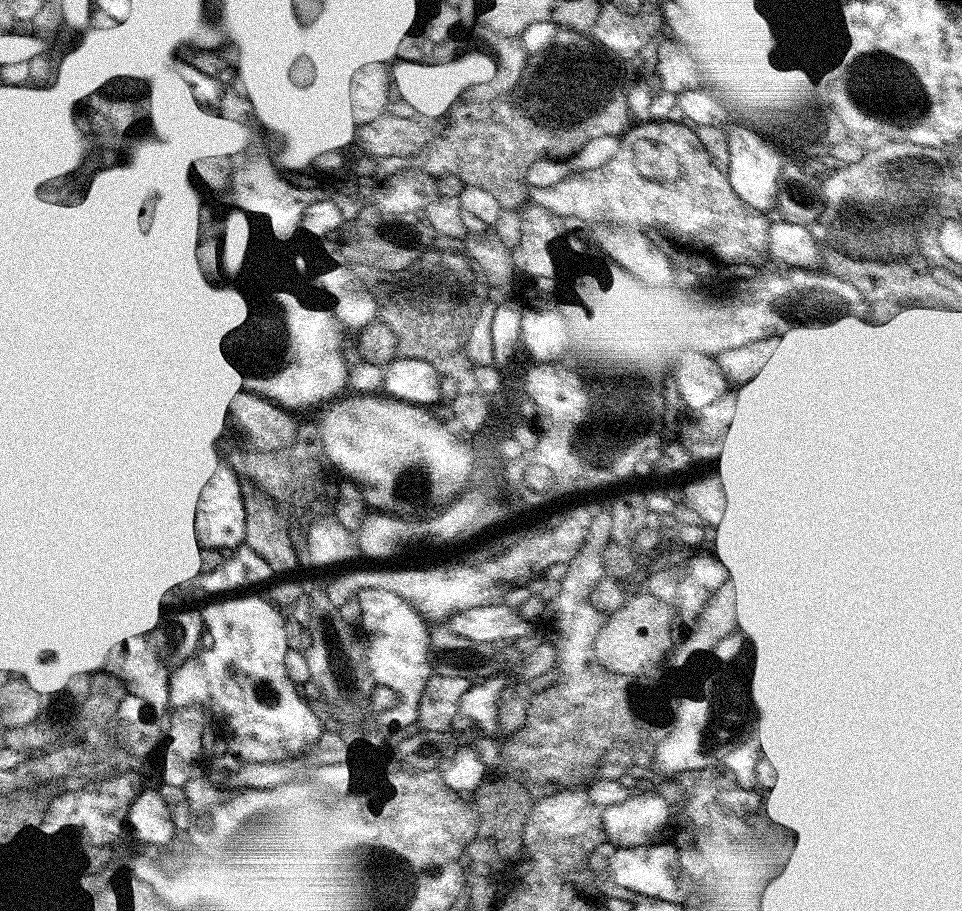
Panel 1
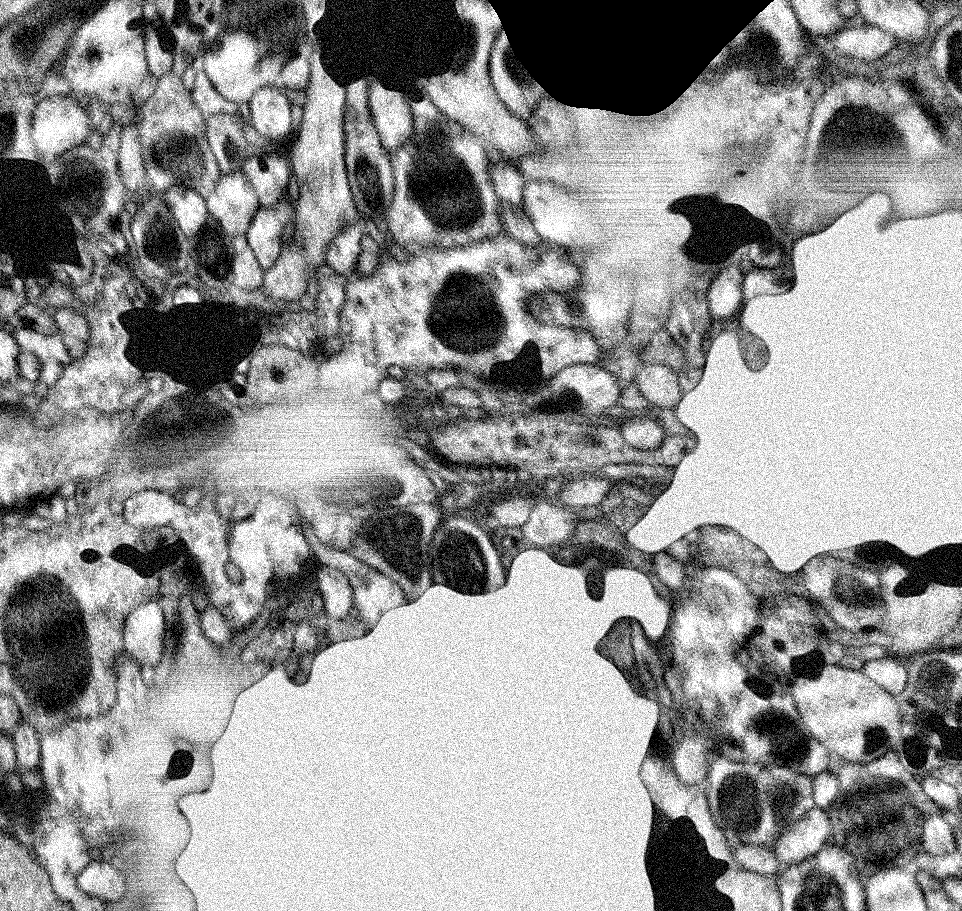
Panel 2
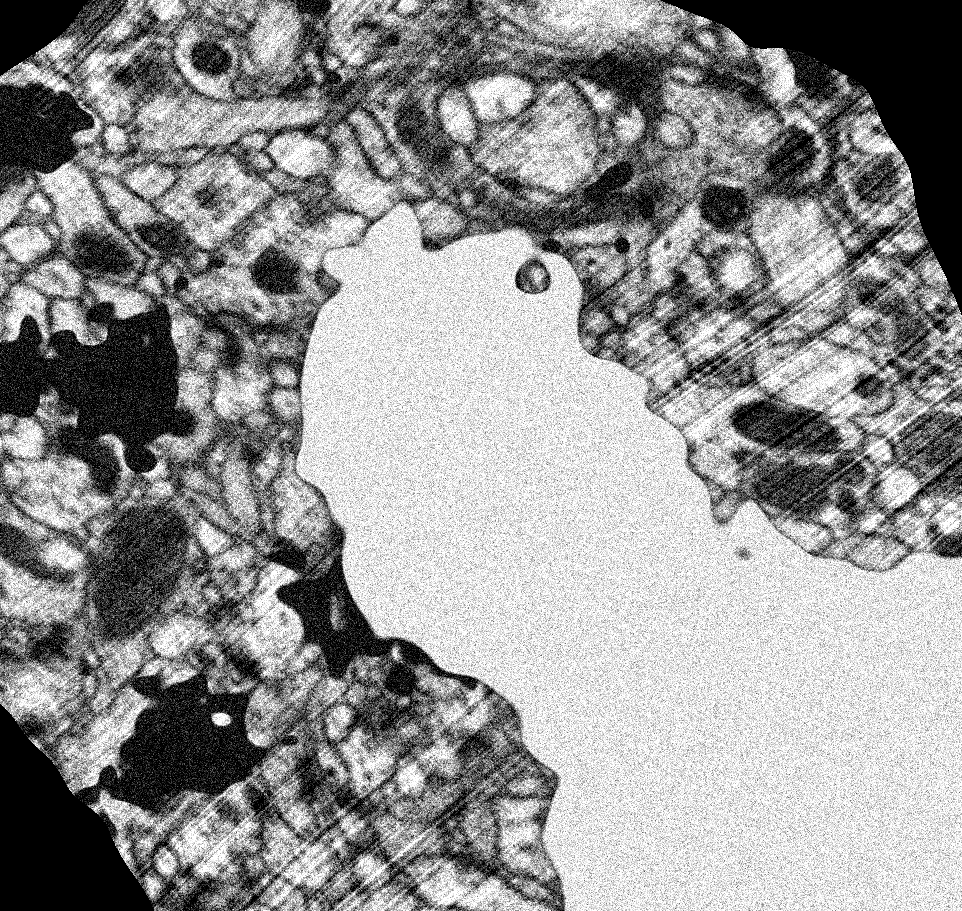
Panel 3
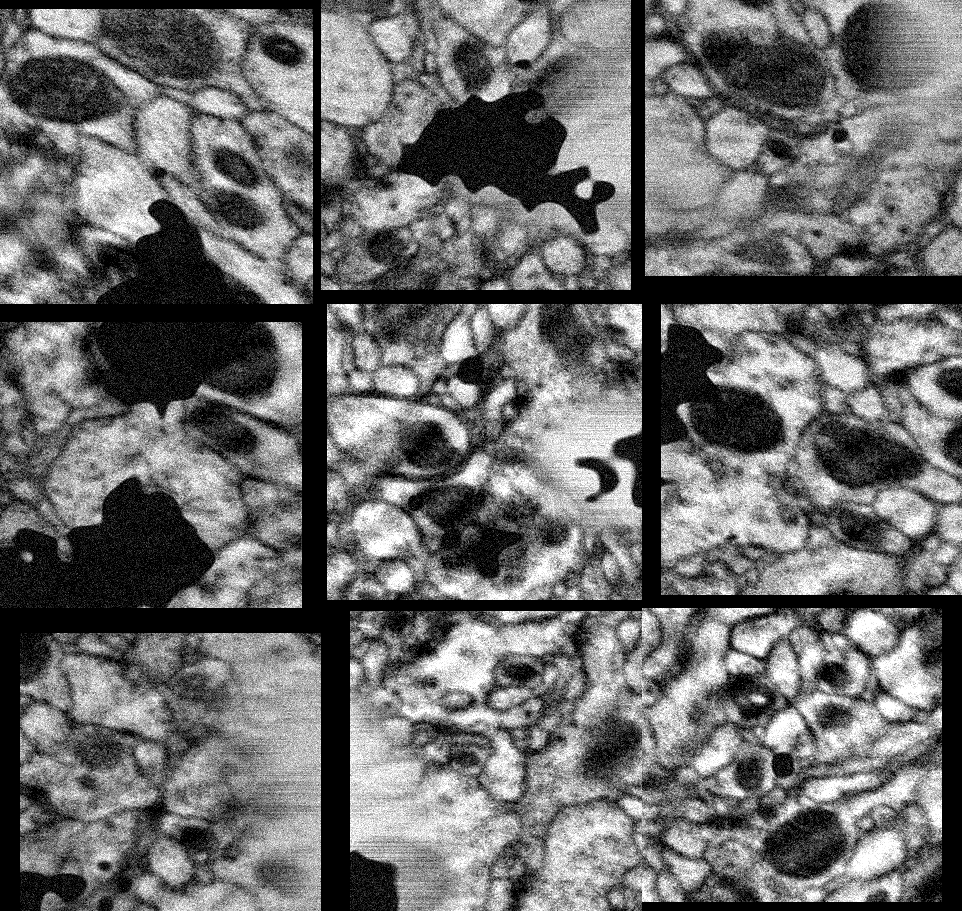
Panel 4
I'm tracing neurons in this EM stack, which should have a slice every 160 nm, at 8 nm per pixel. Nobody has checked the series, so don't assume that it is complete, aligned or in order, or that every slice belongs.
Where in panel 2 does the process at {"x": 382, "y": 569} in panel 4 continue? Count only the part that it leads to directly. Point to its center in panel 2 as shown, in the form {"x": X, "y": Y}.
{"x": 338, "y": 595}

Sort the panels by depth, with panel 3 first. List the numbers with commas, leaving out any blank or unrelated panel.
3, 2, 4, 1

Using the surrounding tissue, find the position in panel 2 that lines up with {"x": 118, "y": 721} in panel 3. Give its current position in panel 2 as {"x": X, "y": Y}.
{"x": 42, "y": 549}

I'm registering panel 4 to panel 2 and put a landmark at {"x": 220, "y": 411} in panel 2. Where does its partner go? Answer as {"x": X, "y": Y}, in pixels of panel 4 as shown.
{"x": 633, "y": 710}

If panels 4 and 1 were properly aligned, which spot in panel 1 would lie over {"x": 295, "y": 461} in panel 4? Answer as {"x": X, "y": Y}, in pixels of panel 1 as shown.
{"x": 293, "y": 443}

